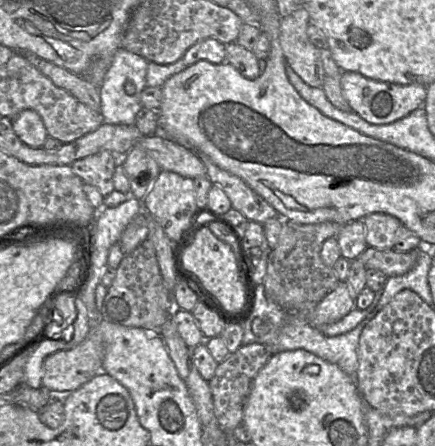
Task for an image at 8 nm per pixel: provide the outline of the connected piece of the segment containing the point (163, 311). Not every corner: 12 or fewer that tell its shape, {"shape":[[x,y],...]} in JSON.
{"shape":[[155,247],[126,254],[99,318],[161,335],[173,311]]}

